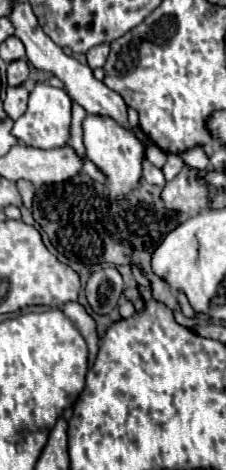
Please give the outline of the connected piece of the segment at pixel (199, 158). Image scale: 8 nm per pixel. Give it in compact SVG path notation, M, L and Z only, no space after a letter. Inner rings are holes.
M202 147L188 149L188 151L186 151L186 153L182 153L180 157L184 159L184 163L186 163L186 165L190 165L190 167L196 167L196 169L204 169L204 167L210 163L210 161L208 161L208 157L204 155Z

